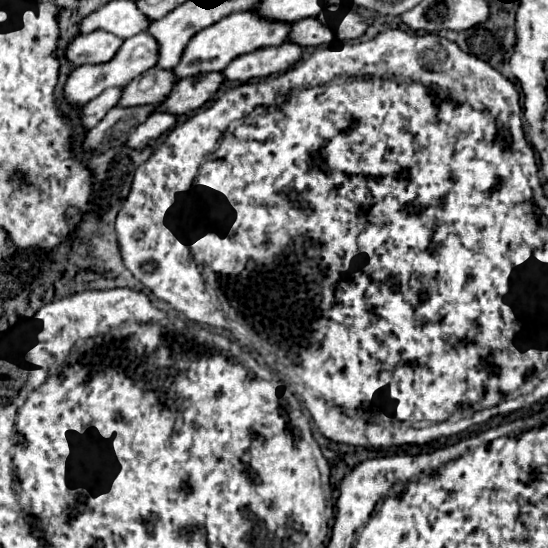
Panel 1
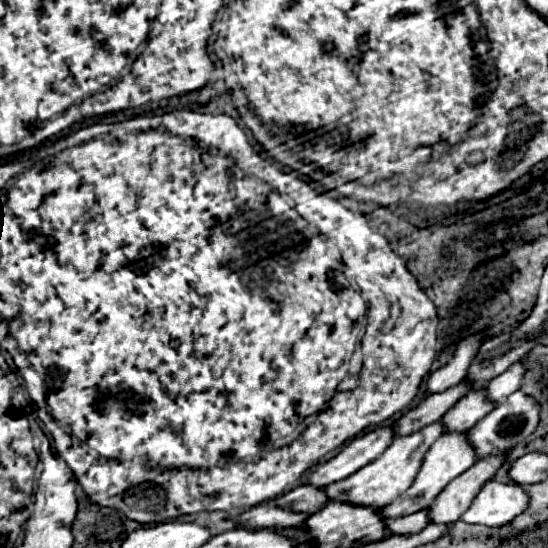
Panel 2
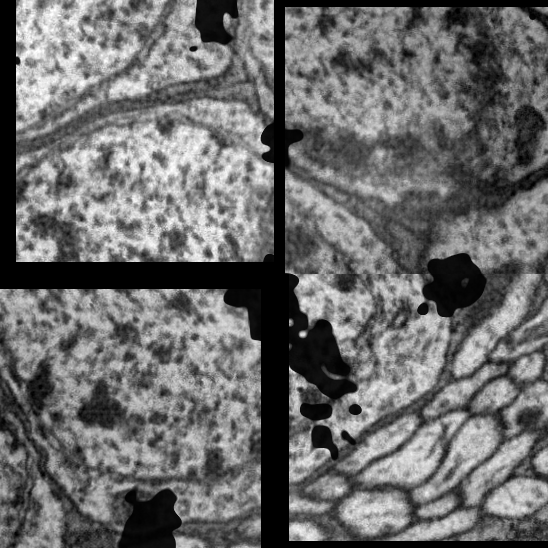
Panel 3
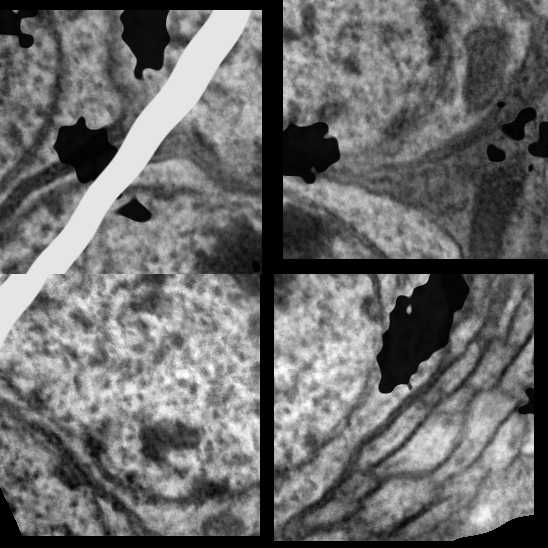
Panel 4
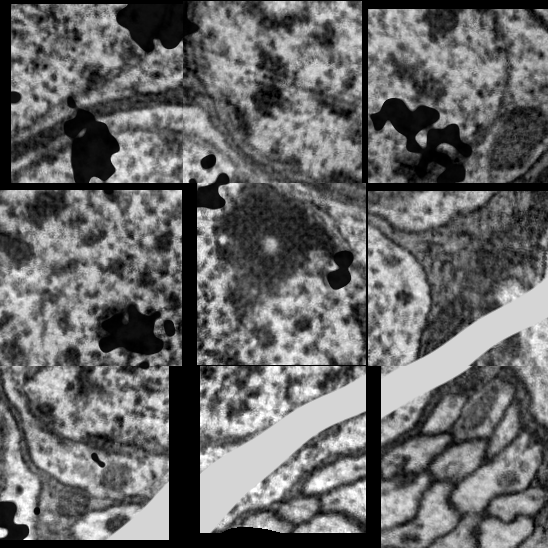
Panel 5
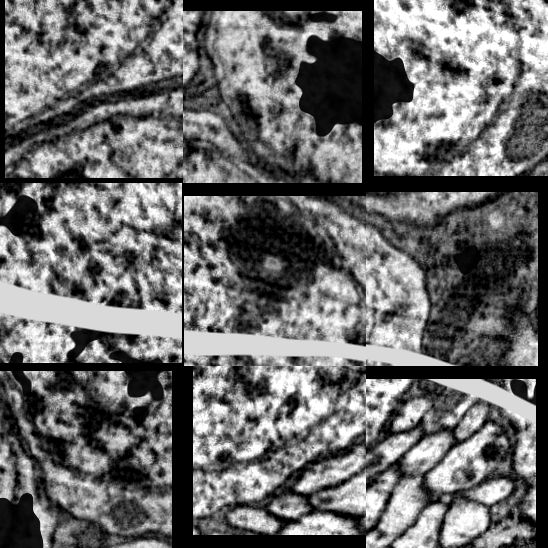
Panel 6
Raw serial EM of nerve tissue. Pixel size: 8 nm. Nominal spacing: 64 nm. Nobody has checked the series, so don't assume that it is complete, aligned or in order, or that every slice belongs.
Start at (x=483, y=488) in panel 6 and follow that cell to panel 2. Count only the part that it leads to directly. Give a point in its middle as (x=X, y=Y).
(x=533, y=469)

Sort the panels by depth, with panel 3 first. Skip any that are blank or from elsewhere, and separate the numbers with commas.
3, 2, 4, 6, 5, 1

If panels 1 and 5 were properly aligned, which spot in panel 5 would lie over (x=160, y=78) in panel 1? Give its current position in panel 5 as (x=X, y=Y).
(x=435, y=477)

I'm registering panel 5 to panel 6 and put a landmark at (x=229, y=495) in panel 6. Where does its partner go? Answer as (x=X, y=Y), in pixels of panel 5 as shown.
(x=250, y=501)

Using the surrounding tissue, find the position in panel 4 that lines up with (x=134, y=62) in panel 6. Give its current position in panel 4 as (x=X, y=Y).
(x=50, y=136)

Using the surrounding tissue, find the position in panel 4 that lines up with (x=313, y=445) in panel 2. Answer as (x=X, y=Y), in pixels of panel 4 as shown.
(x=361, y=426)

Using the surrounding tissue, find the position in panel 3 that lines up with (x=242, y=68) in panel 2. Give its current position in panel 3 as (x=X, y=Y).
(x=258, y=56)

